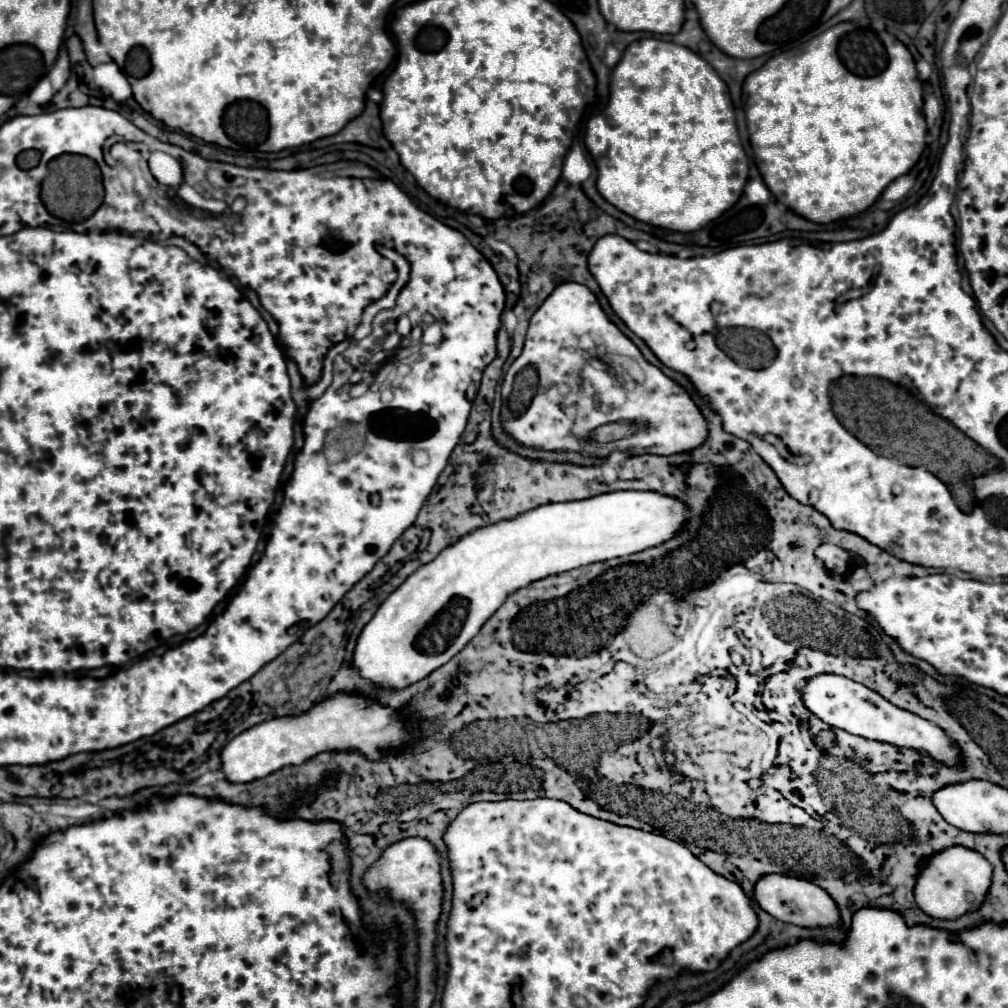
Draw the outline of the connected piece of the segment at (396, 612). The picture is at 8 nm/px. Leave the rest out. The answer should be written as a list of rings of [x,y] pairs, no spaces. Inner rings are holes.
[[[608,492],[586,500],[544,504],[508,520],[476,528],[456,544],[444,548],[438,558],[410,574],[376,610],[356,640],[352,668],[366,680],[388,690],[408,688],[436,668],[452,660],[484,626],[484,622],[506,602],[506,598],[528,584],[552,574],[562,574],[594,562],[628,556],[662,544],[684,526],[684,504],[660,492]]]

